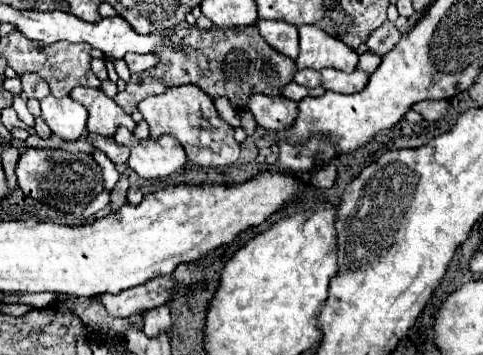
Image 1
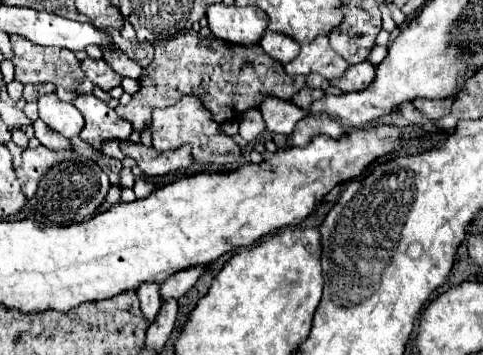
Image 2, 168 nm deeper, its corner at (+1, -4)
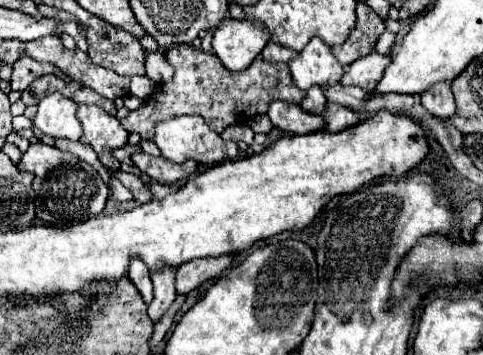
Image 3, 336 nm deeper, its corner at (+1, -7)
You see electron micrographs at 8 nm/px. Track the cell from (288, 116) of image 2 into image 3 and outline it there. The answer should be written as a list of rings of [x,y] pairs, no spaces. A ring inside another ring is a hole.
[[[273,101],[267,115],[275,127],[293,135],[307,135],[313,131],[321,131],[325,125],[325,119],[321,115],[307,113],[299,105],[293,105],[293,103]]]

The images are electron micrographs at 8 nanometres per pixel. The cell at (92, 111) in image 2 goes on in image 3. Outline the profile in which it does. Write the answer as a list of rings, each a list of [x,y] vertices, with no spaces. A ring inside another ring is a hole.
[[[79,105],[77,119],[83,127],[83,135],[79,141],[89,143],[107,169],[119,169],[119,163],[111,155],[111,151],[117,147],[125,147],[129,137],[119,119],[109,117],[103,109],[95,105]]]

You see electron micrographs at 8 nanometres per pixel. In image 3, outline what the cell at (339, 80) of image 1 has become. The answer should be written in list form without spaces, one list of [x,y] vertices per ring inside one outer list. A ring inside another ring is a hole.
[[[371,51],[369,55],[353,61],[349,67],[345,67],[341,85],[357,85],[367,91],[373,91],[377,87],[377,83],[381,81],[383,71],[389,63],[391,63],[391,55],[379,55],[377,51]]]

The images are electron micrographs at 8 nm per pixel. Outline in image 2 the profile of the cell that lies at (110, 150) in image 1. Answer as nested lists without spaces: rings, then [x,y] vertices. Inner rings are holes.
[[[109,140],[109,142],[105,142],[105,144],[101,146],[101,152],[103,152],[105,156],[117,158],[117,160],[125,160],[125,158],[127,158],[127,156],[121,152],[121,148],[119,148],[119,142],[117,142],[117,140]]]

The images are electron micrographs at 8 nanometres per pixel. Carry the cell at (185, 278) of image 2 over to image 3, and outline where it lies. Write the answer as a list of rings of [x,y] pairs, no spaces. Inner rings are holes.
[[[219,255],[219,257],[209,257],[209,259],[195,259],[189,263],[183,263],[177,267],[177,293],[189,293],[195,287],[203,285],[209,279],[219,277],[225,269],[231,267],[233,255]]]

